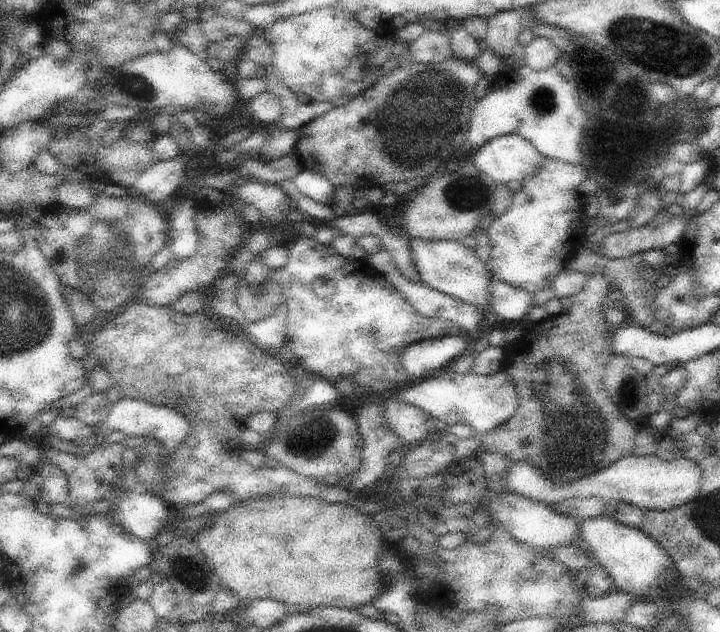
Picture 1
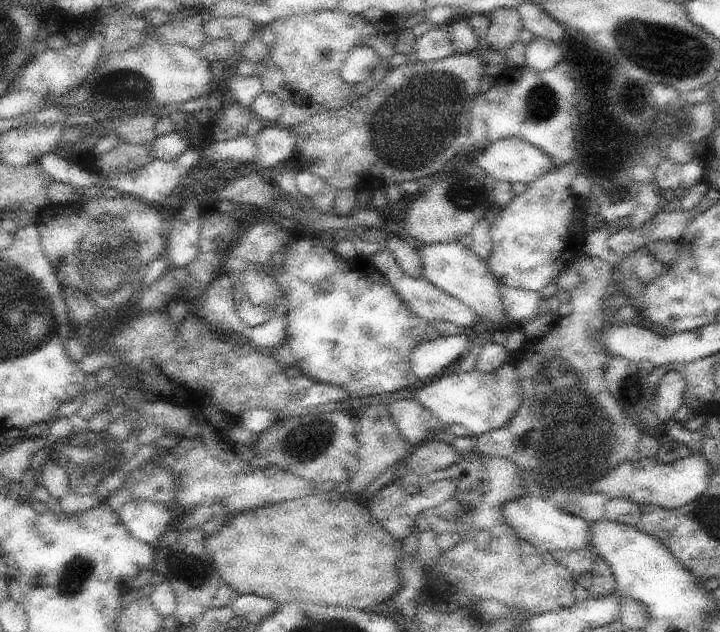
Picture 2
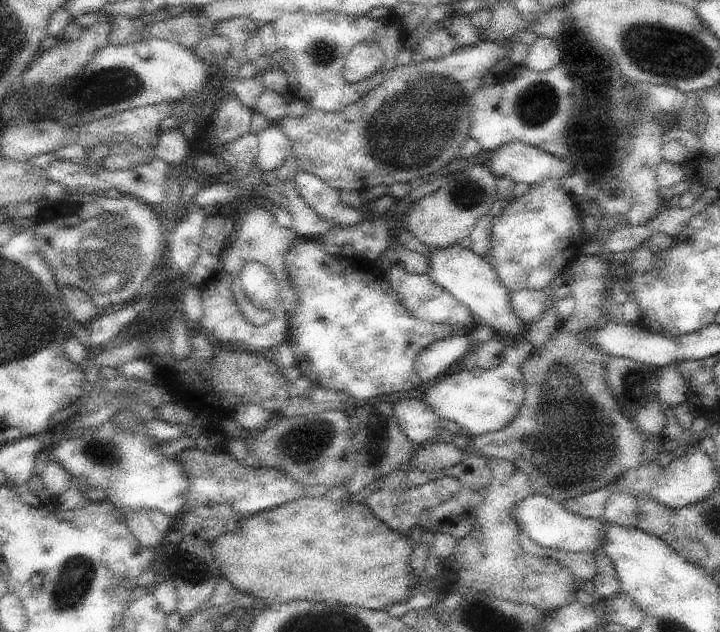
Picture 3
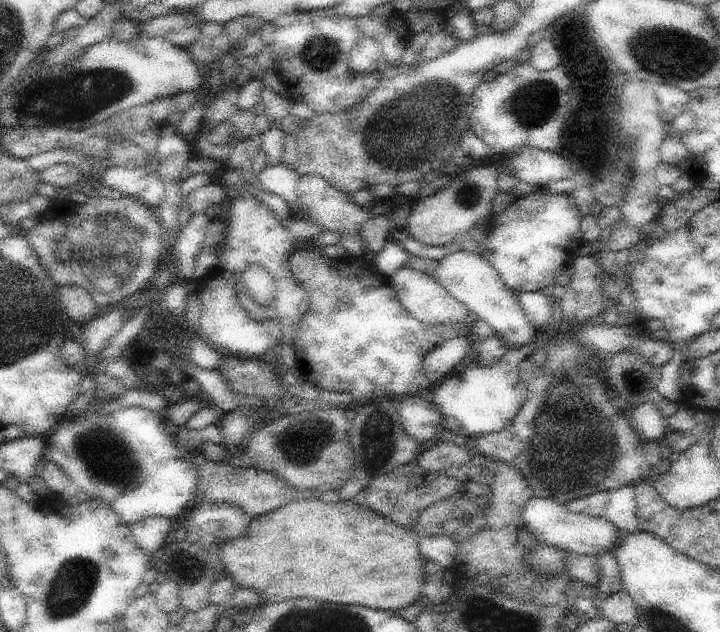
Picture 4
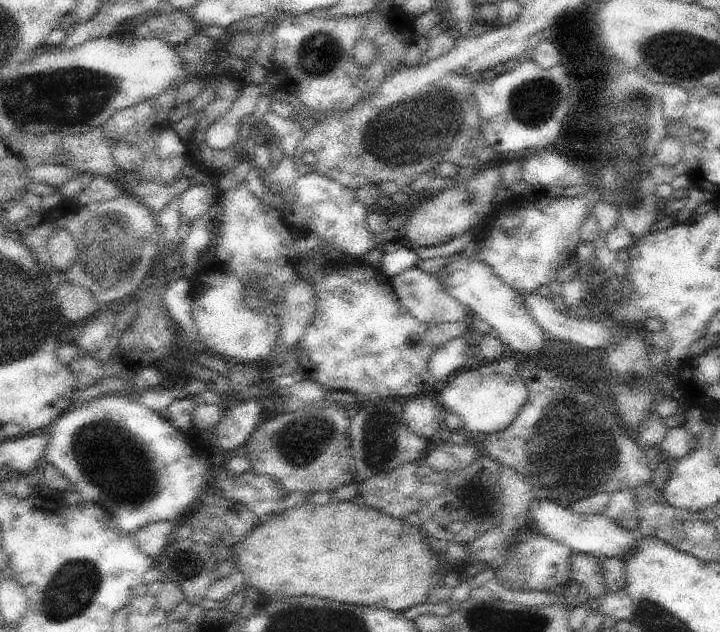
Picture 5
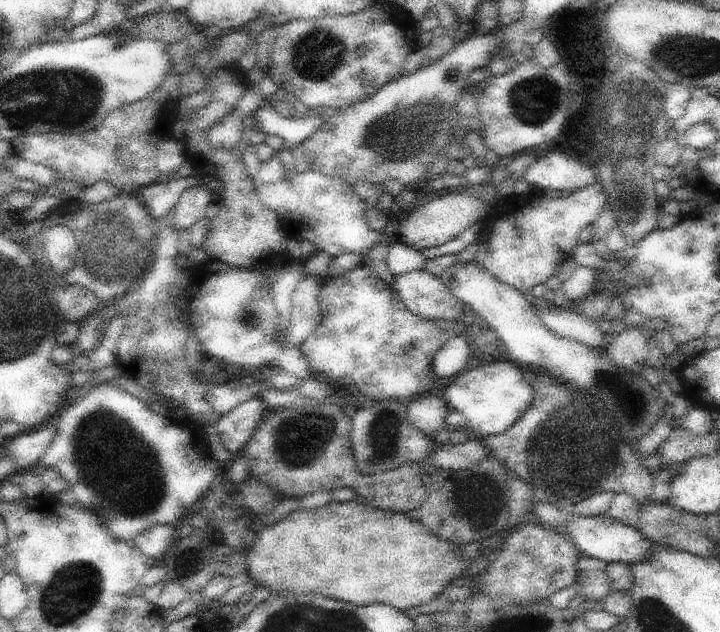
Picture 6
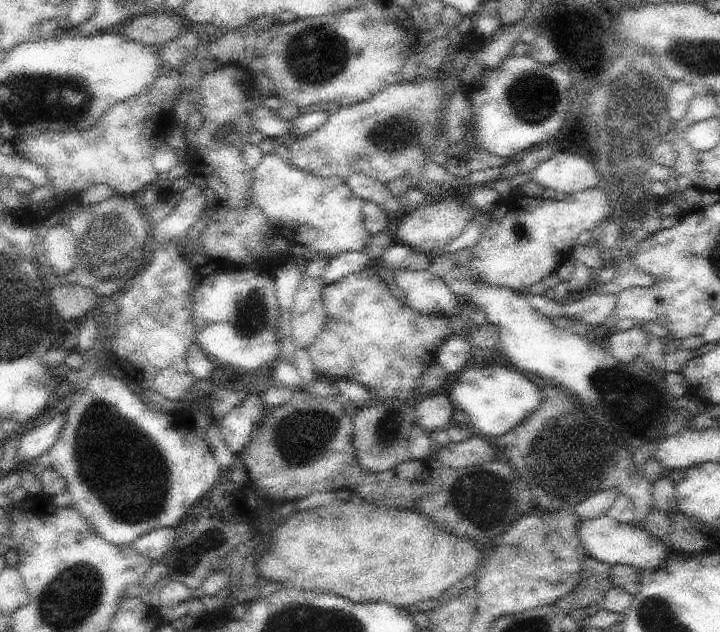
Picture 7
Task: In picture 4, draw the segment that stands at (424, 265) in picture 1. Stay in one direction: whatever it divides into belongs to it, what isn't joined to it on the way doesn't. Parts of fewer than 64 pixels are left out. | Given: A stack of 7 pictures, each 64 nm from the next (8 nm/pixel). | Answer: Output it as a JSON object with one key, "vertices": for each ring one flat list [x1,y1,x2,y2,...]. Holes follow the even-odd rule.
{"vertices":[[456,250,438,260,434,278,460,302,463,302,475,318,485,320,502,337,506,345,521,347,534,343,538,330,519,305,518,294,509,289,497,270,480,253]]}

